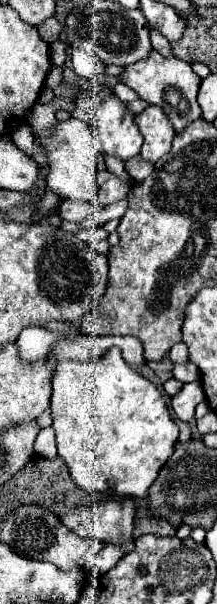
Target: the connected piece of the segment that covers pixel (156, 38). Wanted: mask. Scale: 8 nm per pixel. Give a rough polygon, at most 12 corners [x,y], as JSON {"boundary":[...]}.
{"boundary":[[153,30],[153,46],[165,58],[173,56],[171,44]]}

